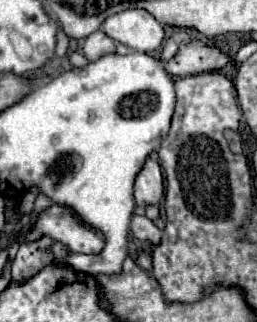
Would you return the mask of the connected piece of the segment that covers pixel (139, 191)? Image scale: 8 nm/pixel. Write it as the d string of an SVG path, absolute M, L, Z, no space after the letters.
M152 158L146 160L146 164L134 184L134 196L136 196L138 206L160 204L160 200L164 196L164 186L162 186L162 170L156 160L152 160Z

